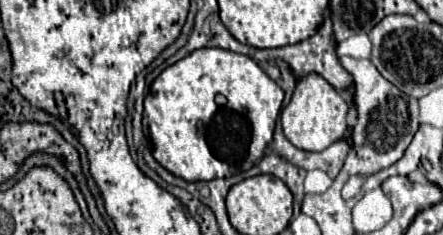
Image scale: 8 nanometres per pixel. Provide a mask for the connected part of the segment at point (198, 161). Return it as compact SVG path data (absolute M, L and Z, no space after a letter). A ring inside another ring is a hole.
M199 48L181 58L173 66L167 66L151 84L145 96L143 132L153 144L155 160L181 176L187 182L229 178L237 172L249 170L259 158L263 158L269 142L273 140L273 128L283 106L283 90L261 70L261 66L245 54L237 54L223 48ZM215 94L227 98L225 106L215 104Z

